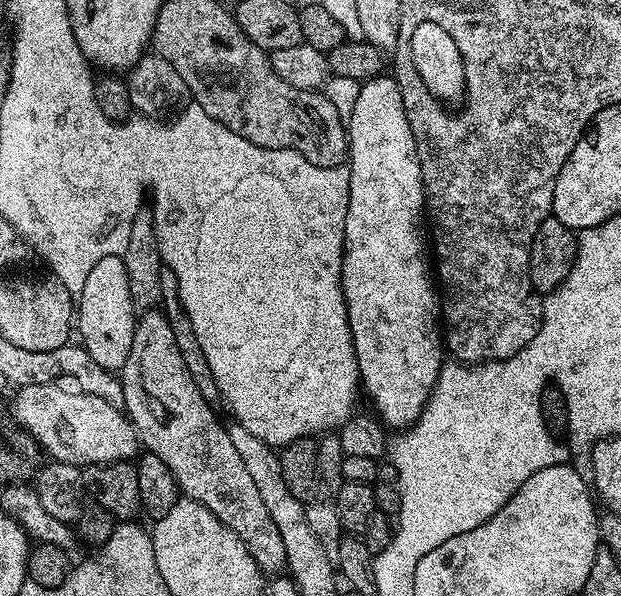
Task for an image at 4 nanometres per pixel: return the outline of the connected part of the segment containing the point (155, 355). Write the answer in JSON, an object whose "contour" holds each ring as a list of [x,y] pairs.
{"contour":[[[161,308],[147,309],[137,318],[132,335],[132,351],[128,351],[128,359],[120,370],[123,397],[121,404],[130,418],[134,429],[138,432],[139,442],[145,452],[156,455],[156,459],[164,459],[168,463],[168,471],[176,479],[179,490],[185,496],[199,501],[220,523],[227,525],[248,547],[252,559],[262,568],[263,574],[278,575],[286,569],[284,543],[280,540],[280,531],[272,515],[268,515],[268,507],[260,500],[260,491],[252,475],[248,475],[248,467],[244,467],[244,459],[236,452],[236,446],[230,438],[230,430],[218,422],[212,406],[206,402],[203,386],[192,379],[188,367],[184,367],[184,355],[180,347],[176,347],[176,335],[172,335],[172,323],[168,323],[166,314]]]}

